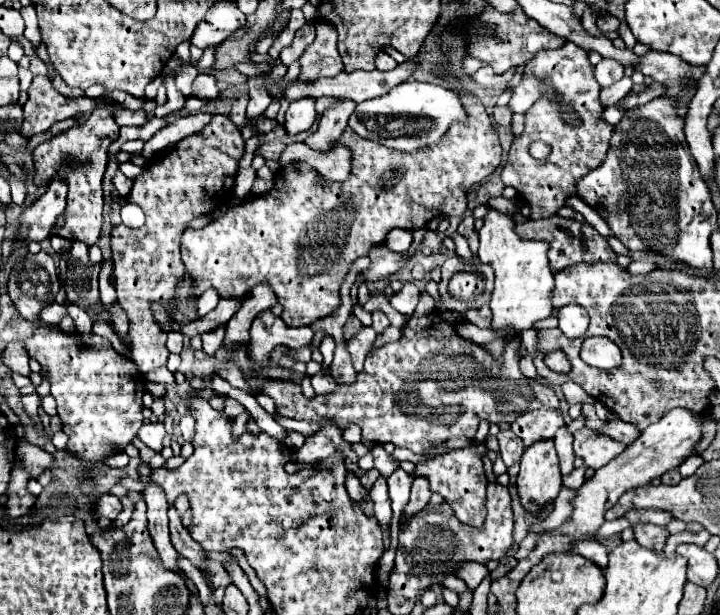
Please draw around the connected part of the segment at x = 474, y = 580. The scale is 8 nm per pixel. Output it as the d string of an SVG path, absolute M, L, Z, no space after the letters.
M465 563L459 569L459 577L465 579L469 589L475 589L487 575L489 575L489 569L485 565L481 565L481 563Z

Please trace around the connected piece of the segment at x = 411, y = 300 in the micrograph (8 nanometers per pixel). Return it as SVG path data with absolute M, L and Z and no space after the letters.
M403 281L403 289L389 297L389 305L405 317L413 315L417 301L419 301L419 287L413 281Z

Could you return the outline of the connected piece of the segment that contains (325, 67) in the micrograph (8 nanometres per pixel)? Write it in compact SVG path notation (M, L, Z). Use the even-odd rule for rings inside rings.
M315 23L317 37L299 57L301 71L299 79L313 81L319 77L335 77L343 71L343 63L337 51L335 27L325 27L325 23Z

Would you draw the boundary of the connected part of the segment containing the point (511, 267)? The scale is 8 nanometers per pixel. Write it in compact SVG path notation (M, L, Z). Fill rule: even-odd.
M493 207L487 209L479 231L479 259L491 263L495 271L495 289L489 303L493 311L491 329L511 327L509 335L519 335L519 331L529 329L535 321L551 315L553 305L549 295L553 287L553 271L547 263L547 251L549 243L519 239L519 235L515 235L513 213L503 213Z

